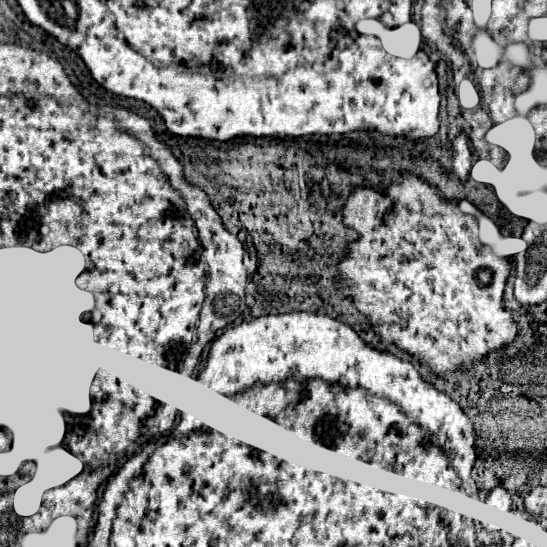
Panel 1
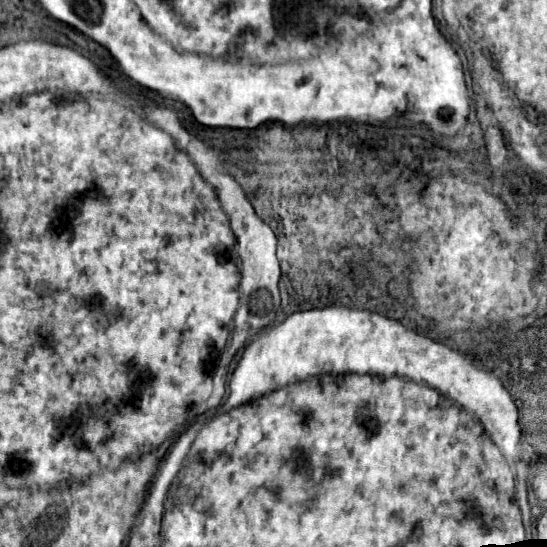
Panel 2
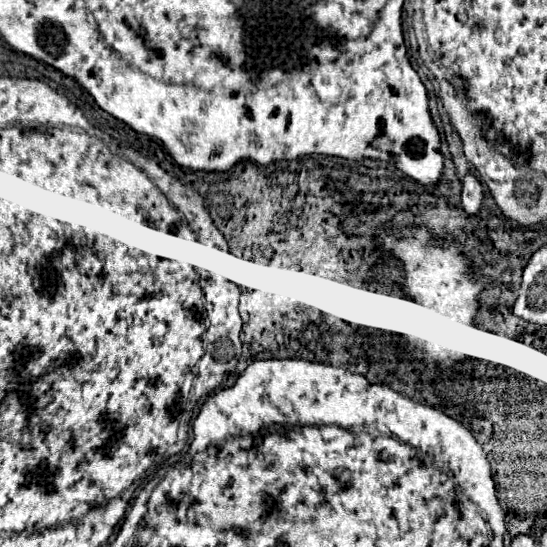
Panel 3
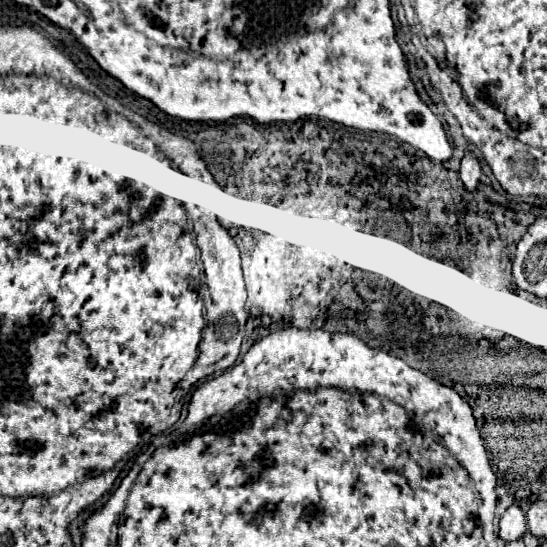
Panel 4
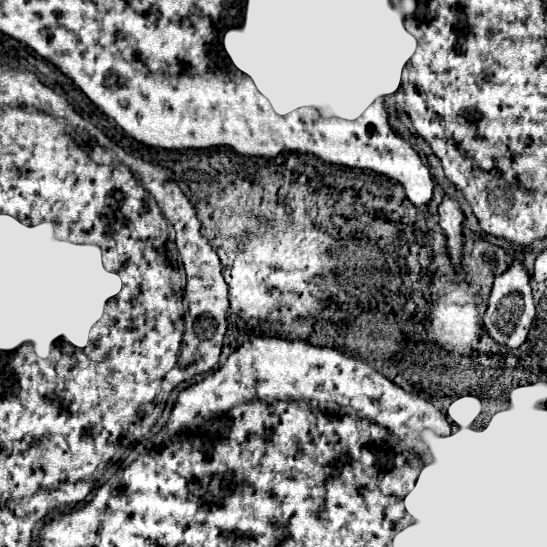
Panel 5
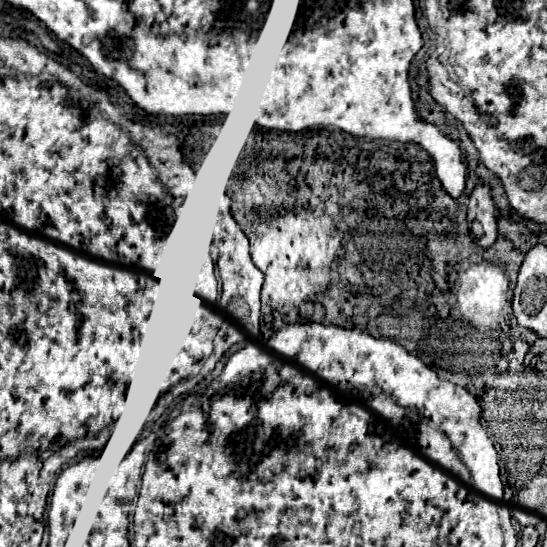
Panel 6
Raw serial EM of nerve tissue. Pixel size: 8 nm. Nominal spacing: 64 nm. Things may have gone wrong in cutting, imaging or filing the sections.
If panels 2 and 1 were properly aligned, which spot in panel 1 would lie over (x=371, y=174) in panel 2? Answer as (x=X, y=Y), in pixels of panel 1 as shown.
(x=338, y=196)

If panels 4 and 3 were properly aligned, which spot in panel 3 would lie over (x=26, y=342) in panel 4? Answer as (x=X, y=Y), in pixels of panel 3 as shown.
(x=53, y=377)

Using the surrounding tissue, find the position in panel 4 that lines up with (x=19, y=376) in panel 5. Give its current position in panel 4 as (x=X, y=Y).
(x=32, y=382)

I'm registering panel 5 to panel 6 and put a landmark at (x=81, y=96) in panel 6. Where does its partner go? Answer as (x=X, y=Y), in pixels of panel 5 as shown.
(x=82, y=133)

